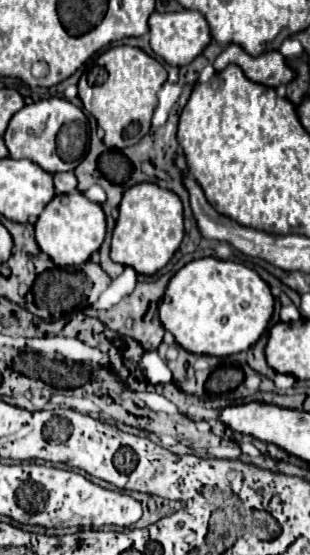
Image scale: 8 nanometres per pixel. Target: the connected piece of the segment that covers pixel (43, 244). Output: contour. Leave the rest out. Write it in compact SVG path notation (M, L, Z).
M80 190L56 194L36 220L36 242L58 266L80 266L100 248L106 236L106 216L100 204L90 202Z

